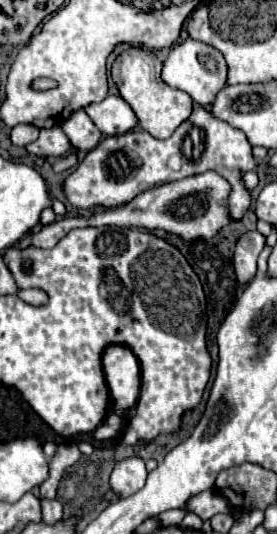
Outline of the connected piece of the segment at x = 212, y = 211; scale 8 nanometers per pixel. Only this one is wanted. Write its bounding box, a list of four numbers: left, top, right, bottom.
[18,170,232,250]

